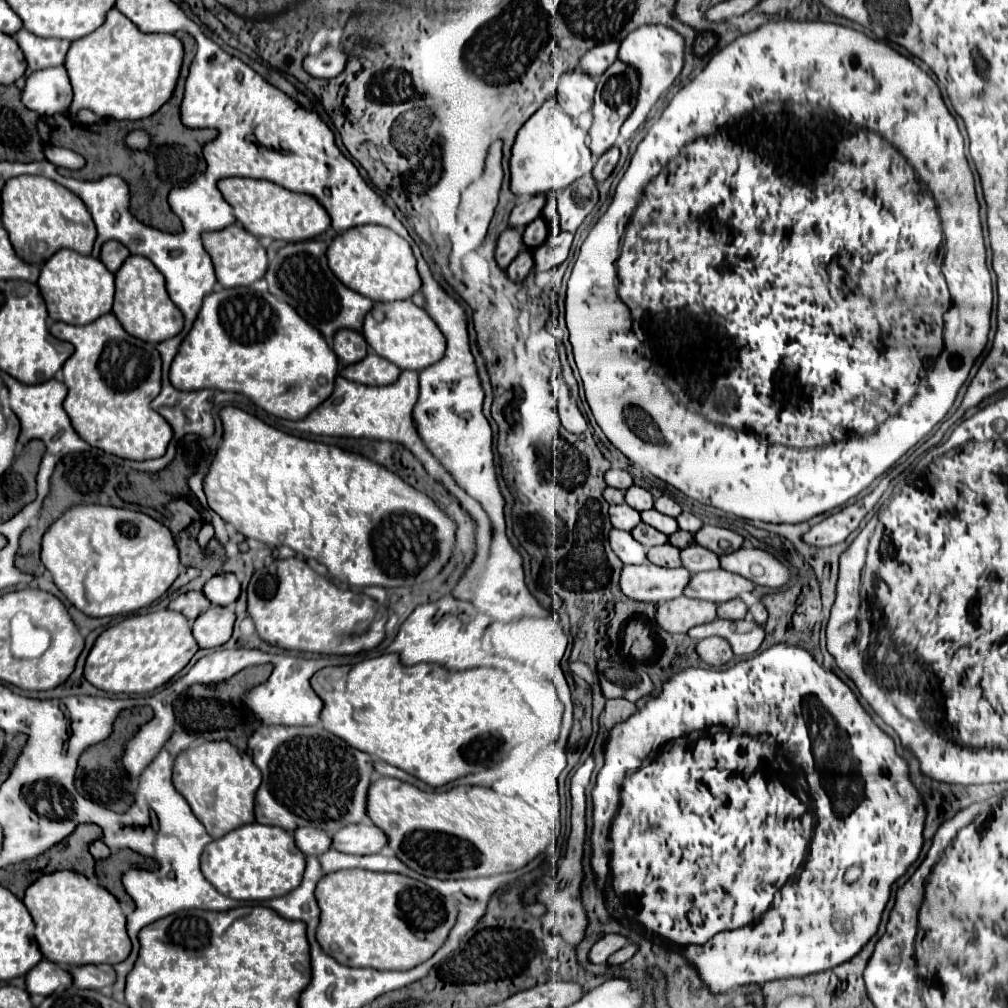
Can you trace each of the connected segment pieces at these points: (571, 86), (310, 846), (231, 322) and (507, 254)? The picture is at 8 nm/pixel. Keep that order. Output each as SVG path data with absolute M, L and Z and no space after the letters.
M580 69L564 71L560 75L558 83L558 102L564 113L570 113L570 117L578 117L580 113L588 111L594 101L596 91L596 79Z
M316 827L296 829L294 839L296 839L296 845L302 849L304 855L318 857L318 855L326 853L332 847L332 837L326 831L316 829Z
M252 287L218 289L206 295L198 321L182 341L178 357L174 357L174 365L170 367L170 381L176 389L218 389L242 393L264 411L282 419L304 419L312 413L334 391L336 375L338 357L328 347L322 333L272 293L258 293Z
M506 227L500 237L498 237L498 245L496 245L496 261L502 269L506 269L510 265L510 261L520 253L520 249L524 249L522 243L522 235L516 227Z

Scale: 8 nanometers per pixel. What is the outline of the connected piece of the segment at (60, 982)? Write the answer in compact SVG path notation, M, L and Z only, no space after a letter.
M42 959L28 975L26 975L26 991L30 995L48 997L58 987L72 987L72 975L66 967L60 967L48 959Z

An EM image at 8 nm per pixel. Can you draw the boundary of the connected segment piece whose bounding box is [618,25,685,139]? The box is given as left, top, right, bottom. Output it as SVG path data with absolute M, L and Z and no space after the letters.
M642 25L636 31L632 31L620 45L620 53L618 59L626 61L628 65L634 65L640 73L640 81L642 81L642 89L638 93L638 103L634 107L634 111L630 113L630 117L624 121L620 135L624 139L628 139L648 117L650 109L654 107L654 103L658 101L658 97L674 83L674 79L678 77L678 73L684 67L684 49L685 42L683 36L666 25Z

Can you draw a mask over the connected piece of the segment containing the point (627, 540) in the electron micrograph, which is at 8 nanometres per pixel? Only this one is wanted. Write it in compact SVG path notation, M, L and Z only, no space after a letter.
M612 529L610 531L610 547L614 549L614 553L618 553L618 557L622 559L622 563L646 563L646 547L642 543L638 543L632 533L628 531L620 531L620 529Z

